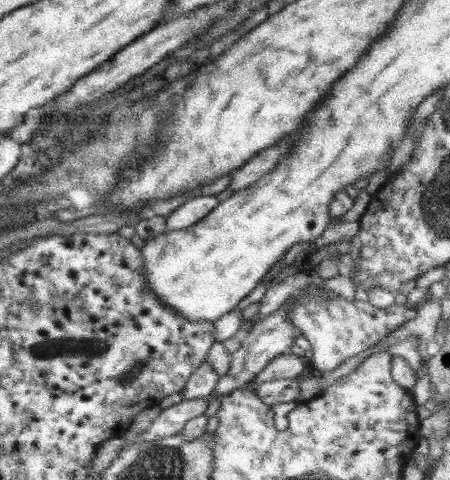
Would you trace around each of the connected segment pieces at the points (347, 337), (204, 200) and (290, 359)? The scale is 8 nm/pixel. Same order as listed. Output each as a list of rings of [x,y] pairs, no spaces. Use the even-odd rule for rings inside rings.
[[[329,290],[320,296],[304,296],[302,302],[290,312],[290,323],[299,328],[301,335],[310,342],[312,358],[310,360],[315,372],[334,371],[344,360],[368,350],[400,326],[417,316],[417,310],[404,308],[404,305],[392,304],[390,308],[374,308],[370,302],[346,300],[343,296],[330,299]]]
[[[216,195],[198,196],[175,207],[166,219],[167,233],[187,229],[207,216],[218,206],[220,201]]]
[[[286,351],[272,357],[264,370],[254,377],[253,382],[260,385],[266,384],[270,380],[304,377],[307,371],[308,369],[305,367],[304,360],[301,356],[293,355],[292,352]]]

